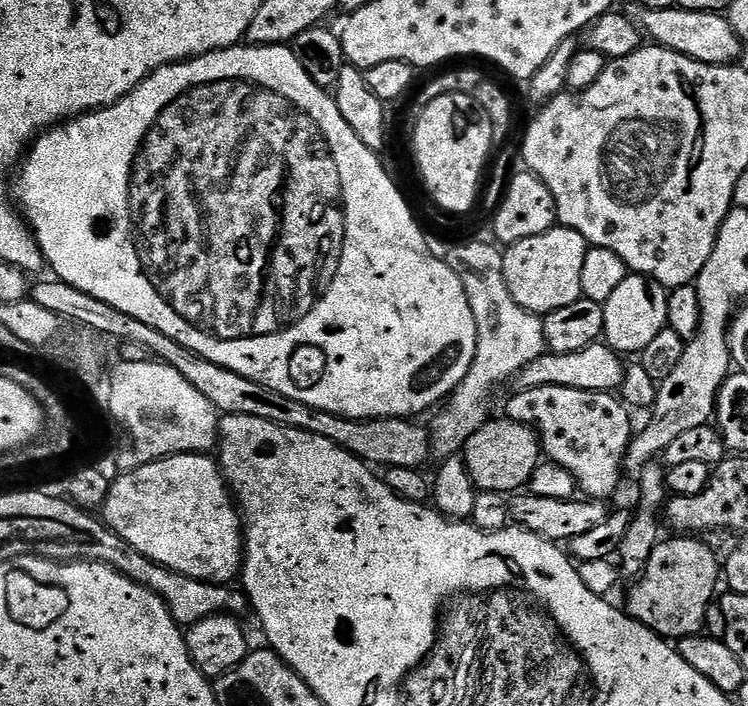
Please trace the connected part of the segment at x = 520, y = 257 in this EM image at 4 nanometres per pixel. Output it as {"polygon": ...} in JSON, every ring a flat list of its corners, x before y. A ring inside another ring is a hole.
{"polygon":[[557,226,546,234,534,234,534,238,522,238,522,242,507,245,504,252,504,277,514,302,528,312,547,314,570,306,570,302,582,299,582,262,590,245,578,230]]}

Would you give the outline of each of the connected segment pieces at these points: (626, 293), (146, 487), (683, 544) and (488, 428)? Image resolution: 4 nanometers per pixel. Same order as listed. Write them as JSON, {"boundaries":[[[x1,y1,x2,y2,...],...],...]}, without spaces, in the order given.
{"boundaries":[[[629,274,610,294,604,306,604,335,608,347,615,352,639,354,646,346,650,346,653,338,668,327,668,293,669,289,663,288,656,280,639,274]],[[211,455,167,456,117,477,112,480,104,500,102,519,108,529,121,536,135,552,154,564,195,580,204,580,207,584,224,586,232,582,235,576,237,579,241,575,244,555,242,517,234,503,228,481]],[[665,539,657,544,654,554,650,554,650,562,646,562,643,572,633,583,637,584,629,590,626,605,626,611,633,620,672,642,705,631,706,610,714,602,716,580,718,584,722,576,721,561,718,556,716,560,710,545,700,541,703,539,676,539,680,540]],[[507,418,496,419,489,419,482,430,475,432,464,443,462,455,470,478,479,491,512,494,527,485,528,479,542,462,542,449,532,429]]]}

